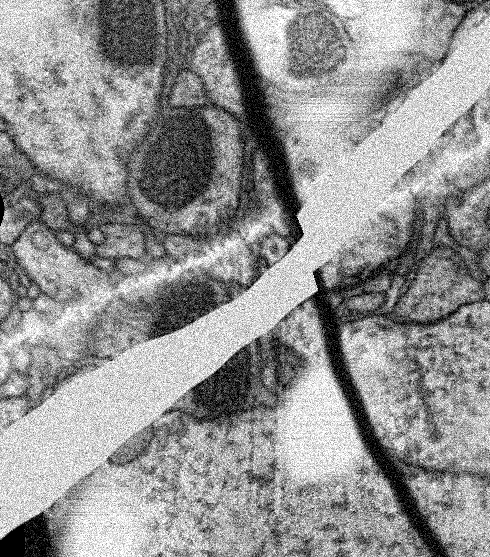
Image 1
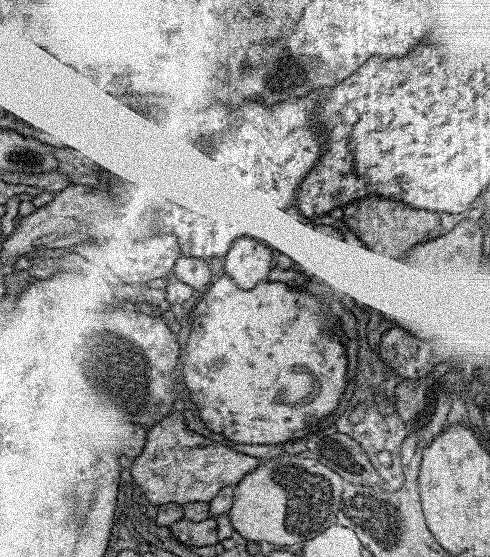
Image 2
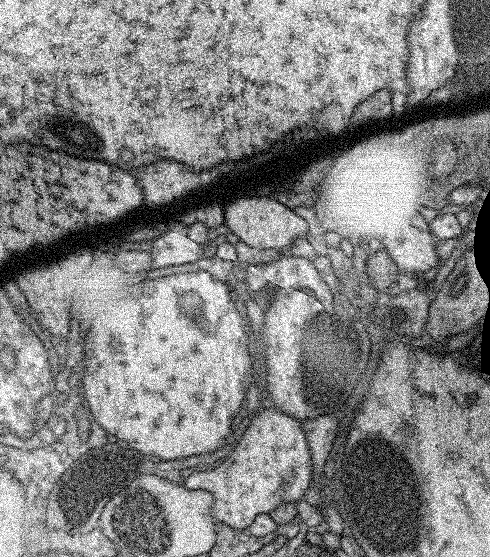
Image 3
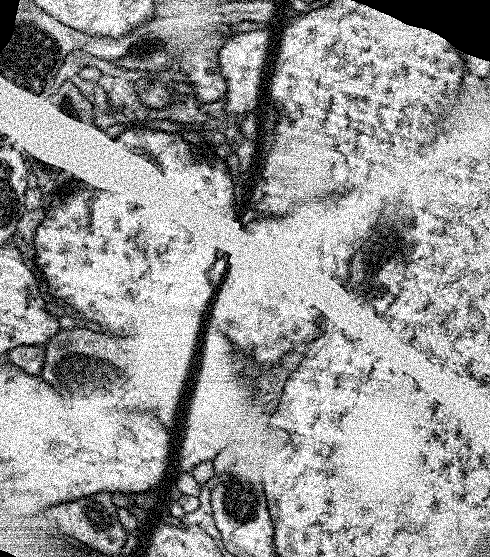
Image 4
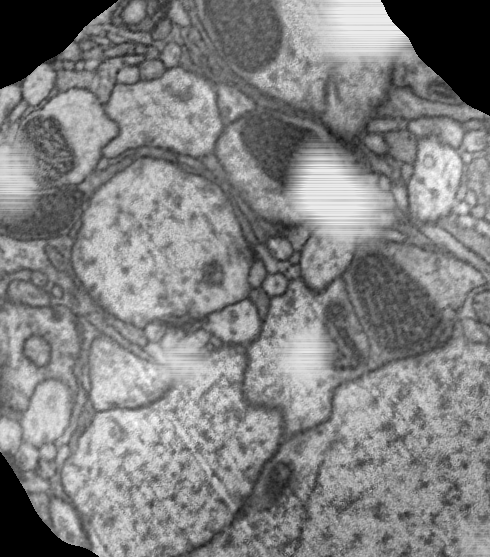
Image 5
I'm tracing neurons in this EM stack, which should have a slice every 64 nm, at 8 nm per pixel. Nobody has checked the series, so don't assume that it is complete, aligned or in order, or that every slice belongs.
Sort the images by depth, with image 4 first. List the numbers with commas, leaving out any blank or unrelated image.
4, 2, 1, 5, 3

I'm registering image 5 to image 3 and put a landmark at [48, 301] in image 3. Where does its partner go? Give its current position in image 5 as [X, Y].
[106, 363]

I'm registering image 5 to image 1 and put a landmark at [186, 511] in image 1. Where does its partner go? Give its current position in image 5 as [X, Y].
[489, 409]

